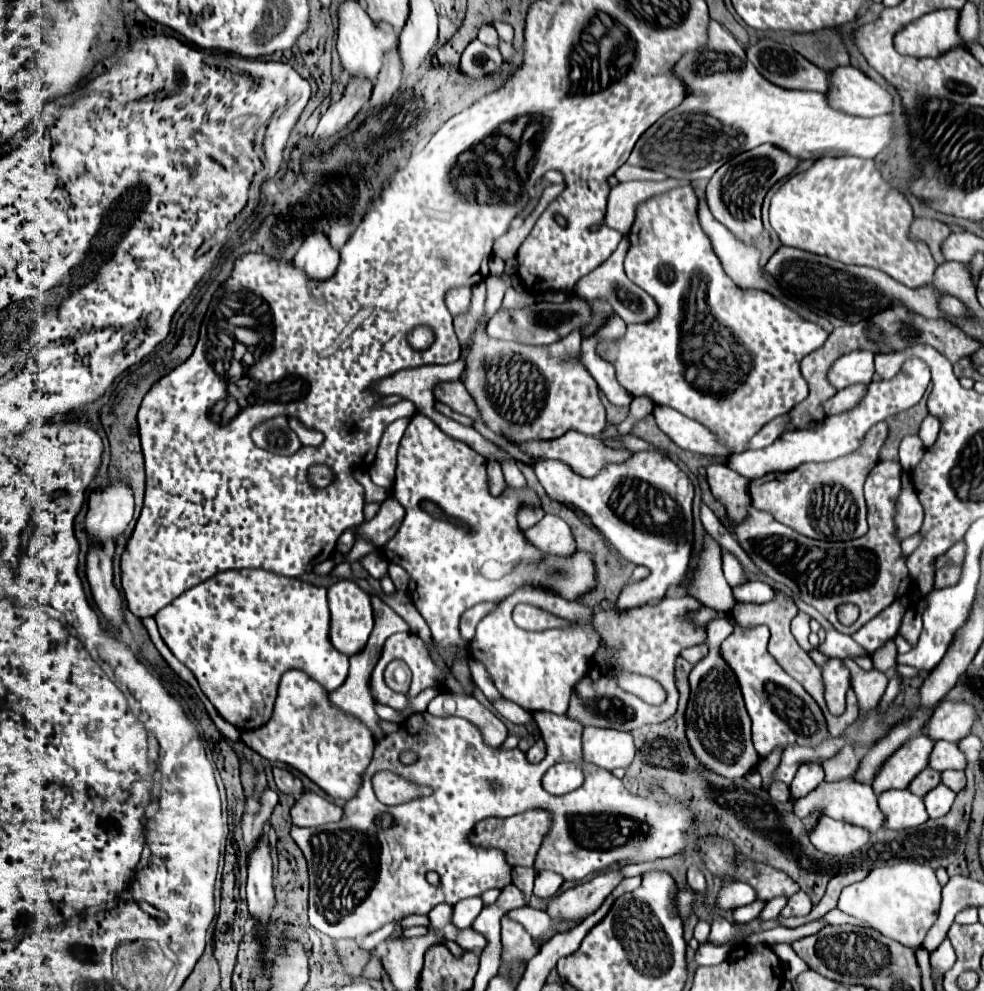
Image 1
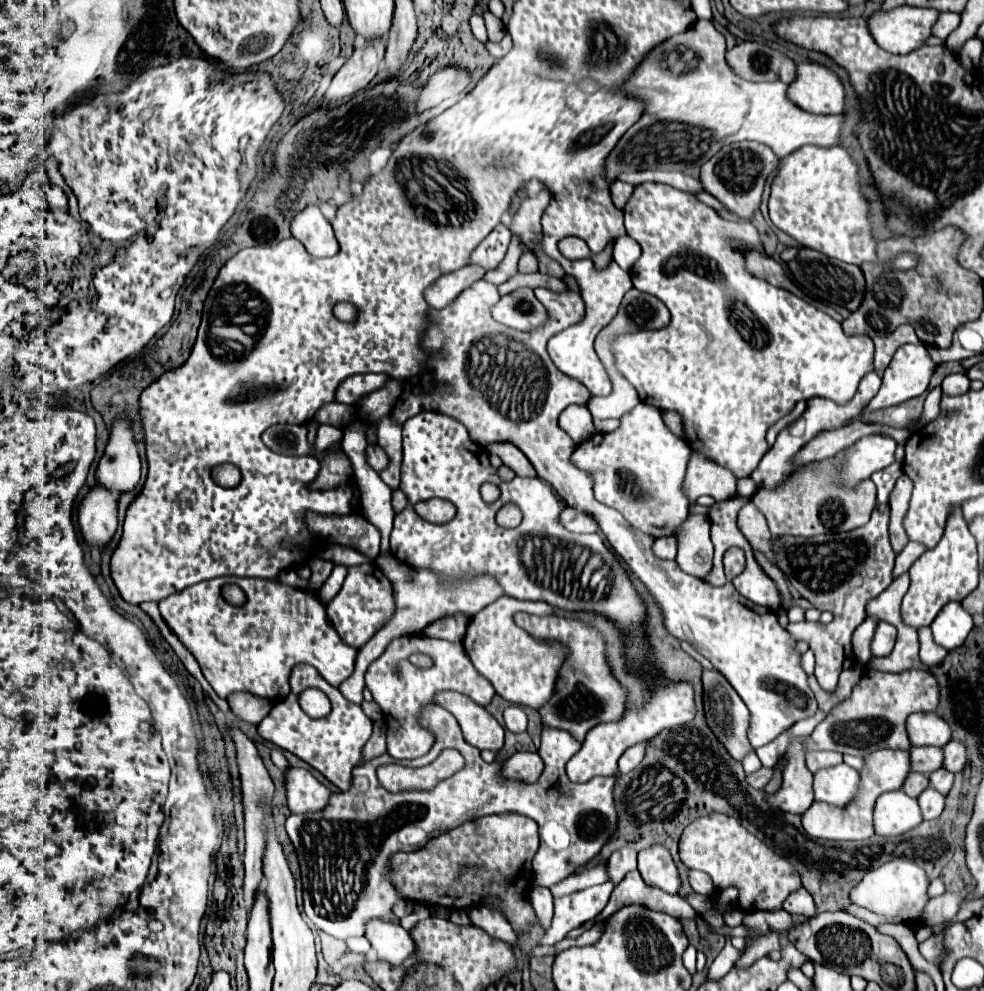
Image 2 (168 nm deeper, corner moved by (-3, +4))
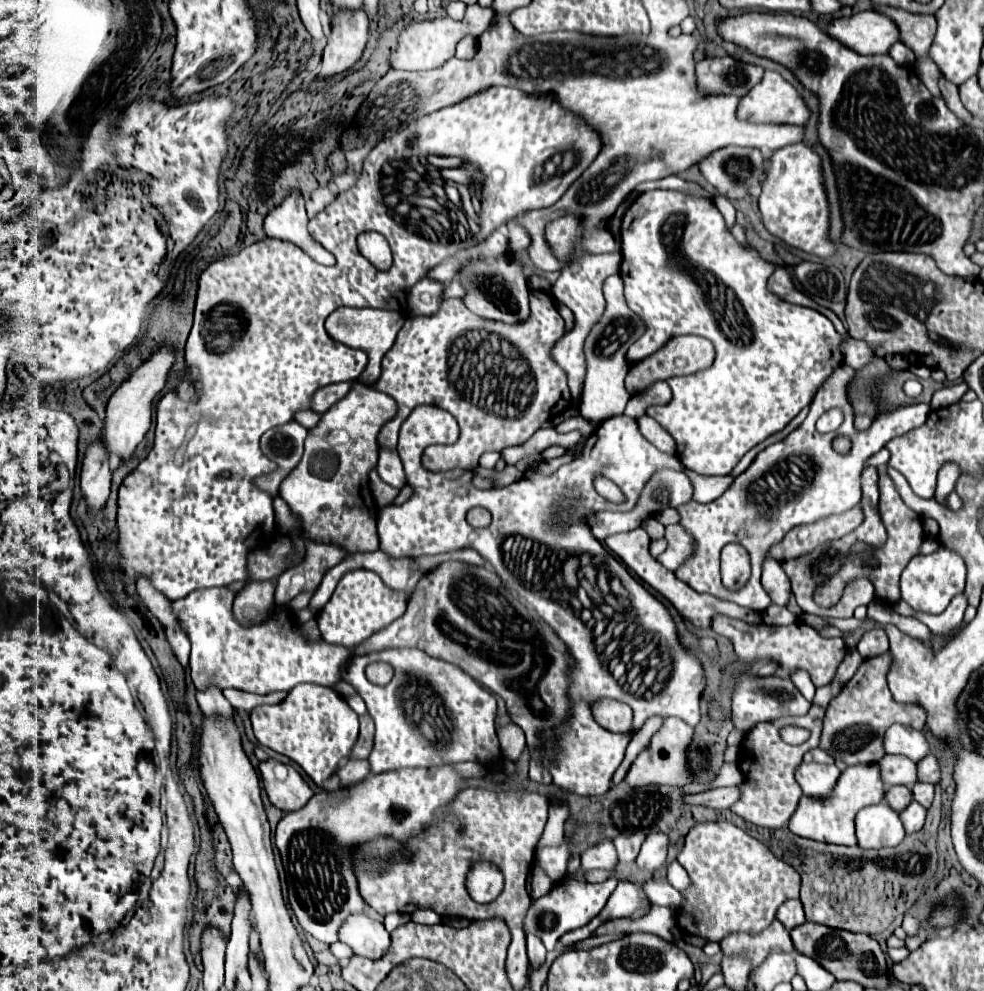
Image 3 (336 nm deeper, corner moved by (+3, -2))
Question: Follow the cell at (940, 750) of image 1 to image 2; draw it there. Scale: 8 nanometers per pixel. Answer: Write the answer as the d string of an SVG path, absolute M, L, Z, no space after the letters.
M919 746L911 750L911 766L915 772L923 772L923 774L931 774L937 768L943 766L943 748L939 746Z

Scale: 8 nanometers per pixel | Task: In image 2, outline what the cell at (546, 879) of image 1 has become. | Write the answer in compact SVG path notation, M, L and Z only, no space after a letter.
M531 888L529 892L531 898L531 906L535 908L535 914L539 916L543 928L549 928L551 924L551 916L553 916L553 894L549 888Z

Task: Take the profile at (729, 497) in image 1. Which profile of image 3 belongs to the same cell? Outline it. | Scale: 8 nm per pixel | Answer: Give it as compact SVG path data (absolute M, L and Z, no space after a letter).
M767 558L763 564L763 588L769 594L771 602L777 606L787 606L789 596L791 596L791 584L787 574L783 572L781 564L773 558Z

